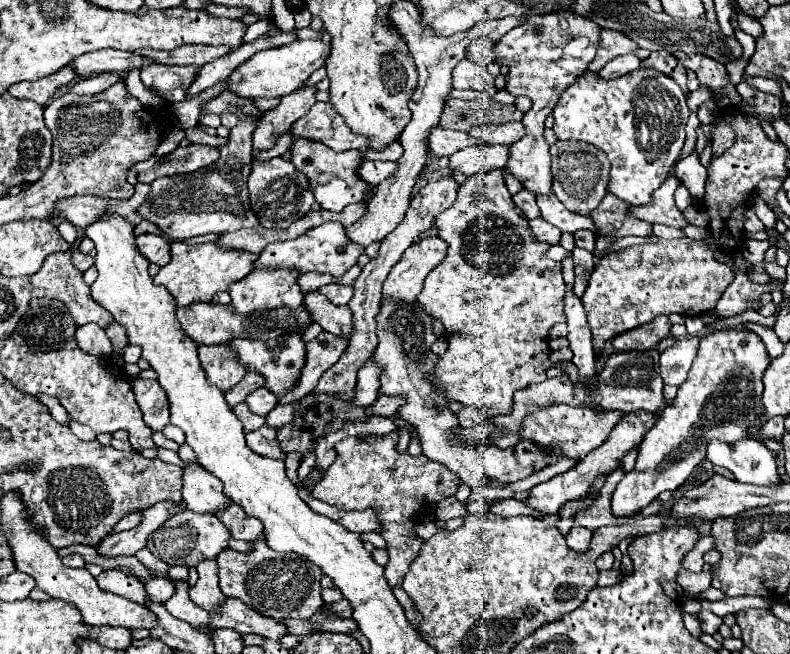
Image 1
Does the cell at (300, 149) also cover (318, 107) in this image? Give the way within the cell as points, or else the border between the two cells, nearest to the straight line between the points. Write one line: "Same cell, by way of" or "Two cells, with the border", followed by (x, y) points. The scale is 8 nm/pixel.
Two cells, with the border (293, 139), (301, 137), (302, 139), (318, 140), (320, 143), (332, 148), (332, 151), (335, 152), (346, 152), (355, 149), (363, 153)

